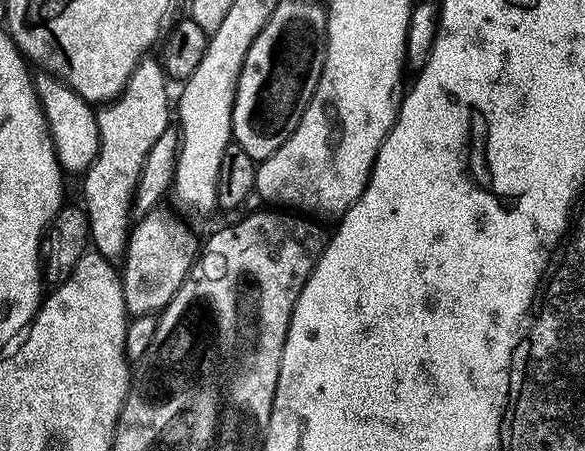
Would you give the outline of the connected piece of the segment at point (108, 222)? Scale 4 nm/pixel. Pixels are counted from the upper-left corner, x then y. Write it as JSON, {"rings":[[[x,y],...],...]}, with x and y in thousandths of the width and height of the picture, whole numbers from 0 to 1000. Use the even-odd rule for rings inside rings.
{"rings":[[[256,129],[243,131],[224,164],[217,191],[198,222],[181,228],[166,248],[166,277],[173,313],[162,359],[142,386],[145,399],[138,408],[138,435],[145,477],[150,479],[150,530],[157,548],[173,568],[195,581],[205,579],[214,563],[214,545],[221,539],[224,512],[224,472],[227,468],[227,432],[238,404],[238,386],[244,377],[244,359],[251,359],[251,341],[258,324],[282,295],[292,275],[292,222],[289,231],[289,195],[285,171],[274,140]]]}

